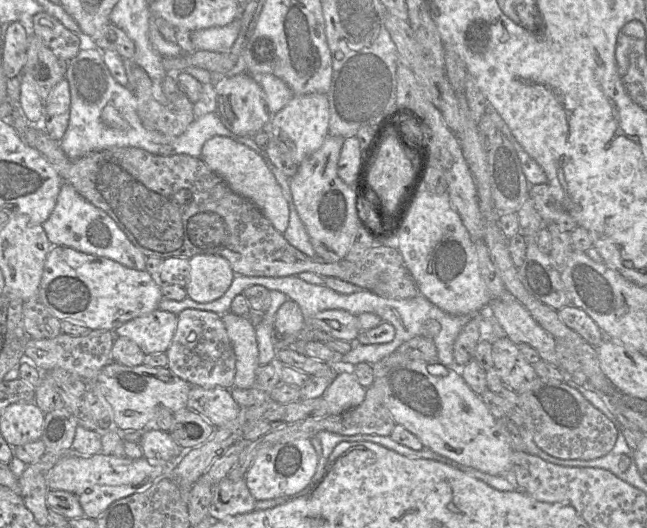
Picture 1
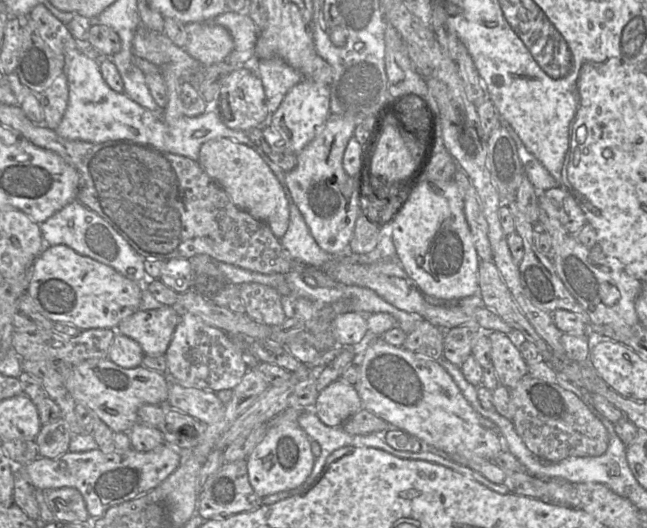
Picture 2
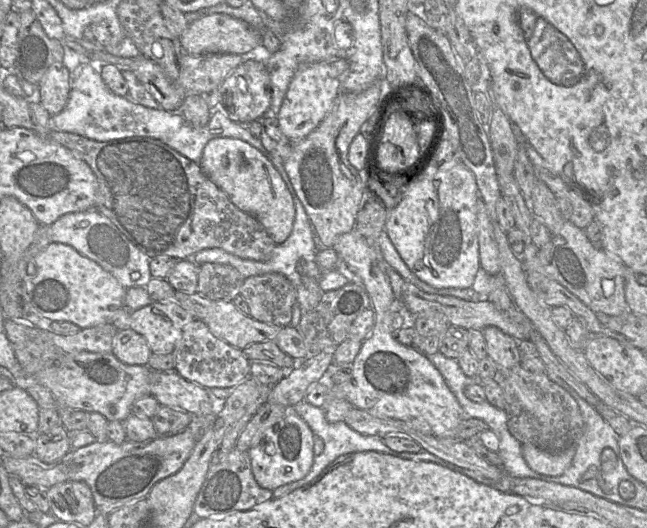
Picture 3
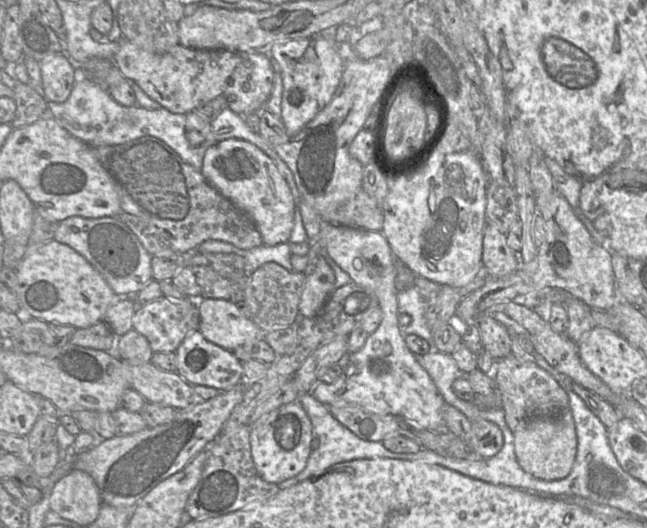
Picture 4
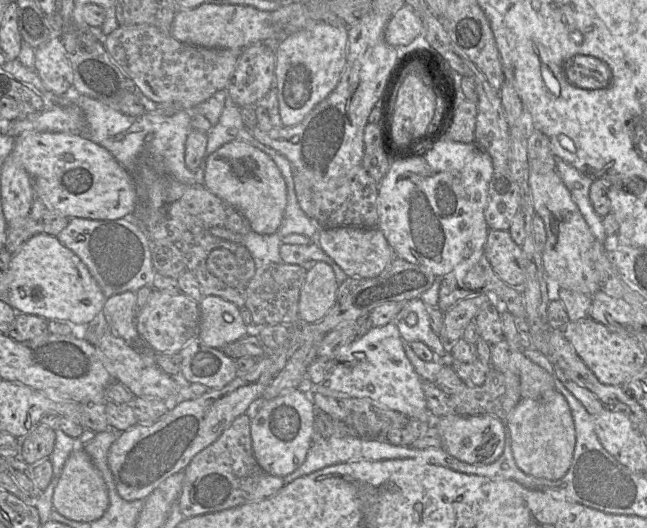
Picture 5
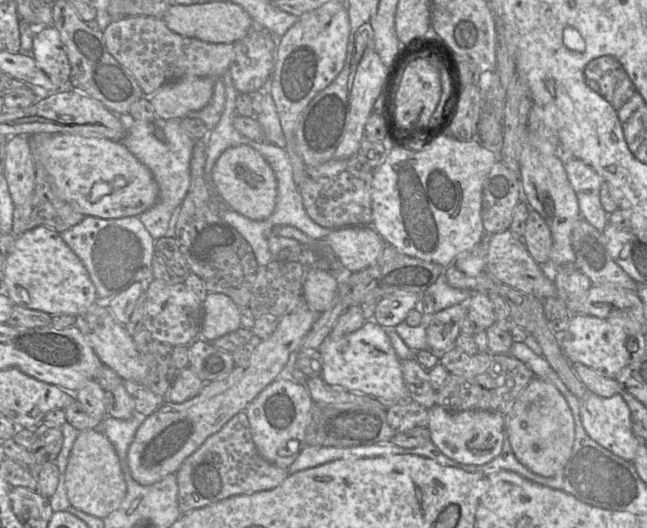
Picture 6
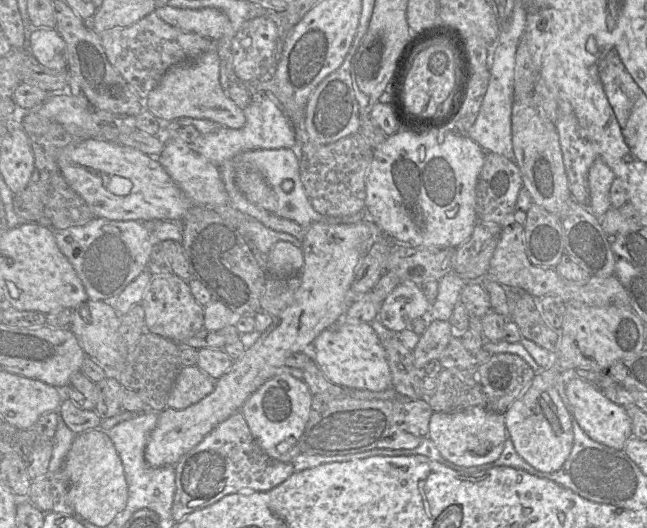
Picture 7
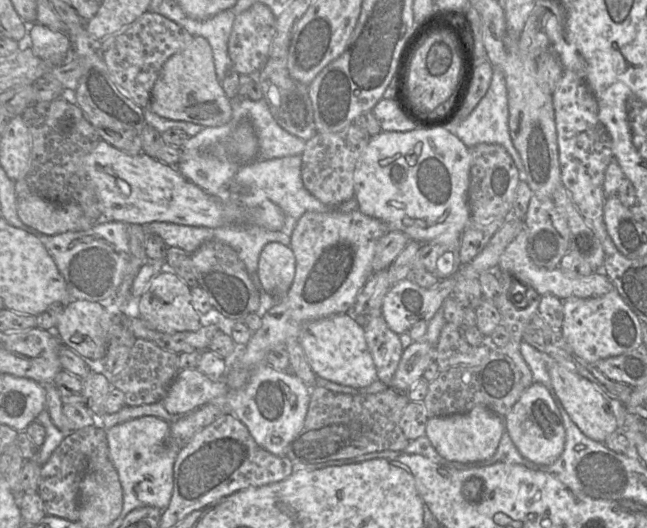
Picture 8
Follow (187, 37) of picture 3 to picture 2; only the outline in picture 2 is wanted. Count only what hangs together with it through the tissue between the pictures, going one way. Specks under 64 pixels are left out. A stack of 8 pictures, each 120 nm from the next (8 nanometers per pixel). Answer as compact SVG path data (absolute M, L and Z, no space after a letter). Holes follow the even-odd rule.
M202 23L198 31L188 37L187 53L203 66L223 61L234 48L230 32L221 25Z

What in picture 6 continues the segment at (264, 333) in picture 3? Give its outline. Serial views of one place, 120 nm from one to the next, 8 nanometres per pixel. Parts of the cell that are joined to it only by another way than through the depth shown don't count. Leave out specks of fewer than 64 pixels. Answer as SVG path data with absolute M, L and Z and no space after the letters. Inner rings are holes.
M208 293L203 302L200 337L211 342L241 327L241 309L226 295Z

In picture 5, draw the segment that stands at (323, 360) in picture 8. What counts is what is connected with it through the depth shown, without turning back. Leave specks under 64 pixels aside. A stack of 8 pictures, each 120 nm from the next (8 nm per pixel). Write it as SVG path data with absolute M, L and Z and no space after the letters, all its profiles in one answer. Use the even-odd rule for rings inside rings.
M396 320L382 327L372 327L363 336L339 350L331 375L315 386L315 391L329 397L368 399L409 418L430 419L422 389L422 379L404 351Z

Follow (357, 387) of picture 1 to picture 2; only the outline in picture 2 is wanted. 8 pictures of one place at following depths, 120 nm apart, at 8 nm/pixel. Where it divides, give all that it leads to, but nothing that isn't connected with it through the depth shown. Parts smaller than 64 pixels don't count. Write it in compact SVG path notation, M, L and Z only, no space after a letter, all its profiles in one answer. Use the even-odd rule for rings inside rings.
M339 378L319 392L313 411L325 425L337 427L362 408L355 387Z

